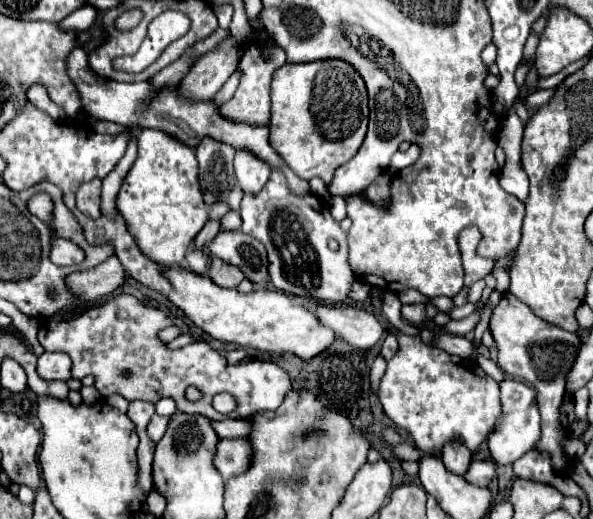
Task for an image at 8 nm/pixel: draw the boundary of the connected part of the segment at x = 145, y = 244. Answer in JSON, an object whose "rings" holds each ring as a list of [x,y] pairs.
{"rings":[[[144,128],[138,134],[138,158],[122,182],[116,208],[144,256],[160,266],[178,266],[196,234],[208,222],[194,150],[180,146],[168,134],[160,134],[160,130]]]}

